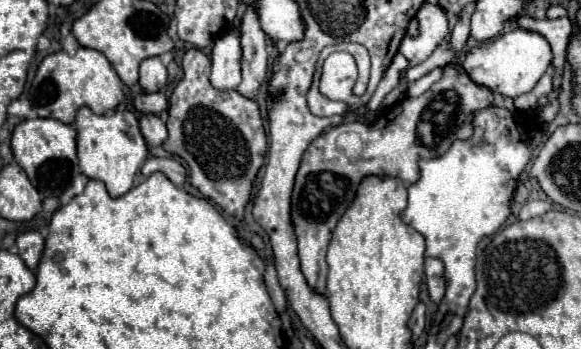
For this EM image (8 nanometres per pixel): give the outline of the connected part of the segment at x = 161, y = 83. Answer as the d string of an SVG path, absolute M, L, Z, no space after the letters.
M147 57L141 61L141 69L139 69L139 85L147 91L159 91L161 87L165 87L167 83L167 69L161 63L159 57Z

